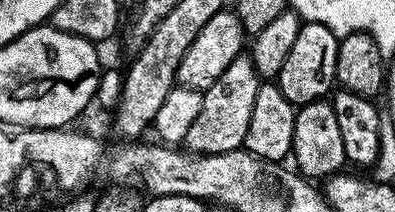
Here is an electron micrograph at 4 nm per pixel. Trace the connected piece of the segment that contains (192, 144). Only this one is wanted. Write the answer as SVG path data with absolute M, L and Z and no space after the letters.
M249 55L237 56L232 66L228 66L228 70L224 70L224 74L220 74L220 78L216 78L216 82L212 82L212 86L202 92L202 109L200 114L196 114L196 122L192 122L188 129L185 147L200 155L218 155L241 149L246 142L248 121L252 119L252 106L256 106L259 83L258 71Z

